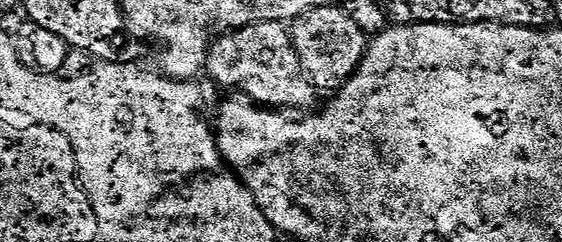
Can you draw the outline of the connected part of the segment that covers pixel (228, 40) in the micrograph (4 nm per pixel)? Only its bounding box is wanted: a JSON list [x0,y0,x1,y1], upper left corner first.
[206,23,318,113]

